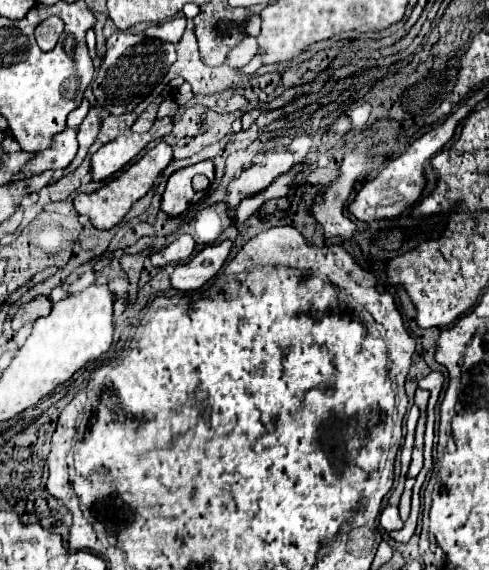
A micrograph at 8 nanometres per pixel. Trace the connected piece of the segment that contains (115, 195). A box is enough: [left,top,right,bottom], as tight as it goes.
[74,142,172,230]

